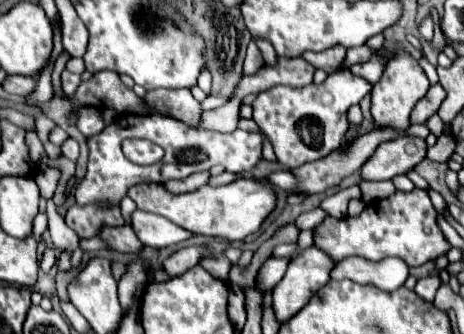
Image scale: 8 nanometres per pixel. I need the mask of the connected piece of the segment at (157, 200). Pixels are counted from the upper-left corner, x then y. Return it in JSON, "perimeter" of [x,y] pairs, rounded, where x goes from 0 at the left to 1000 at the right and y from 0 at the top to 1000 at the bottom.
{"perimeter":[[[513,533],[487,557],[435,557],[422,575],[405,581],[366,581],[349,551],[297,551],[276,569],[276,587],[293,605],[293,617],[310,635],[328,635],[362,653],[379,677],[414,695],[440,701],[478,719],[522,719],[534,701],[552,695],[569,653],[595,623],[595,581],[586,545],[547,539],[547,533]]]}

